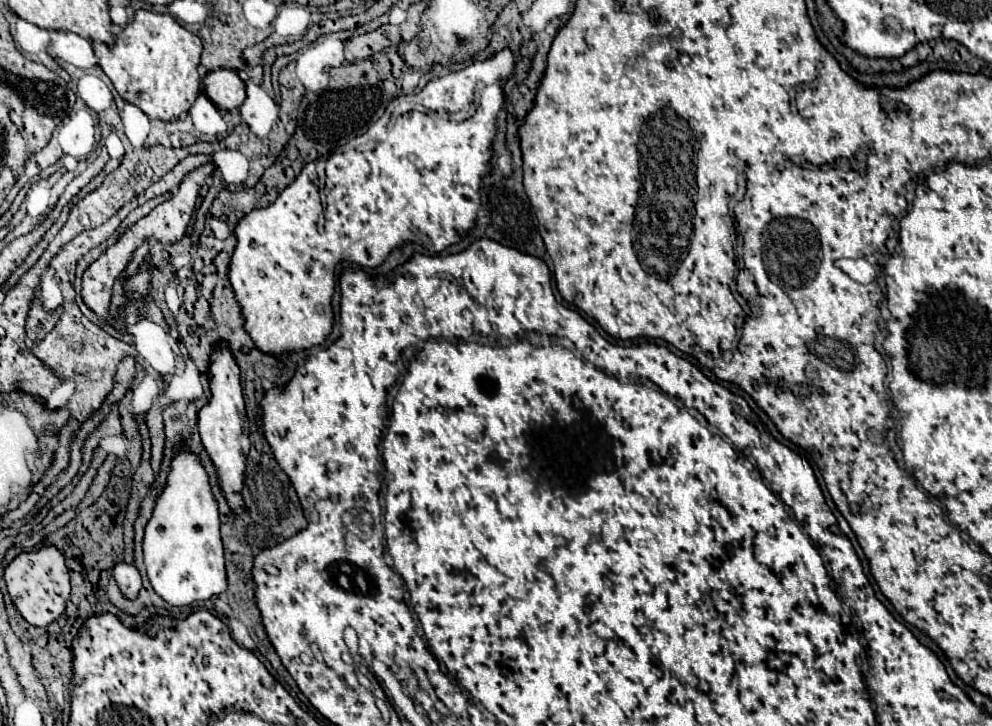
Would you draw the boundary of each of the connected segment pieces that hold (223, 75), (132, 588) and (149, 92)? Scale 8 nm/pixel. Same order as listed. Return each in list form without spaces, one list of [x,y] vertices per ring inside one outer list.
[[[211,70],[203,78],[203,92],[221,110],[233,110],[245,102],[245,82],[235,70]]]
[[[119,562],[113,568],[113,576],[121,588],[121,592],[127,598],[135,598],[139,594],[141,588],[141,574],[137,570],[135,564],[127,564],[127,562]]]
[[[137,10],[131,24],[115,38],[113,46],[93,42],[99,66],[111,78],[115,90],[125,102],[141,108],[157,120],[173,120],[187,114],[195,98],[201,94],[201,78],[197,74],[203,52],[201,40],[187,32],[171,14]]]

